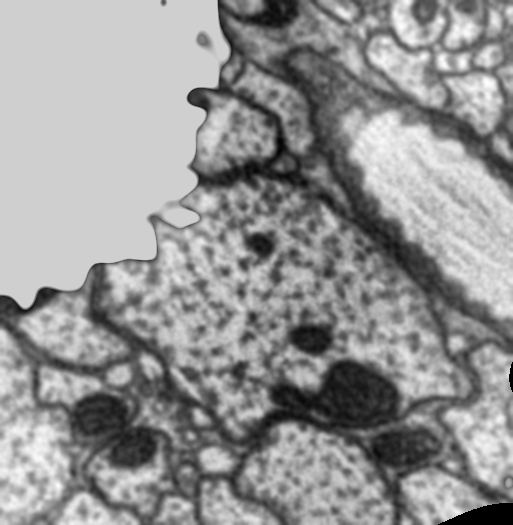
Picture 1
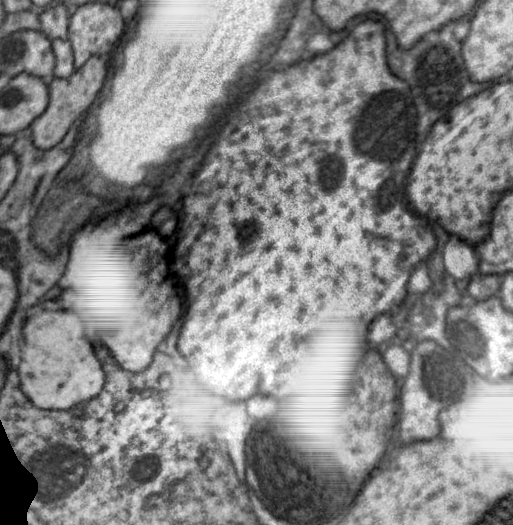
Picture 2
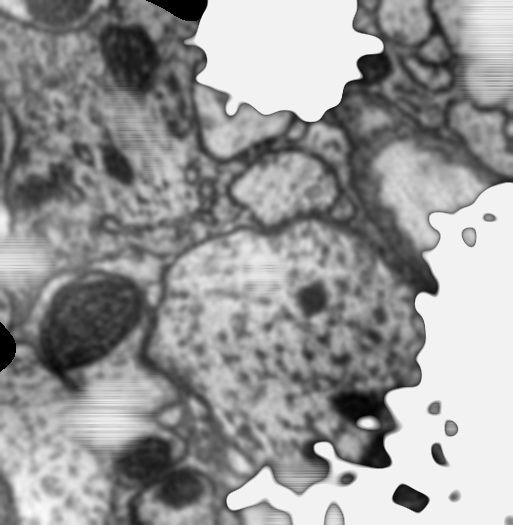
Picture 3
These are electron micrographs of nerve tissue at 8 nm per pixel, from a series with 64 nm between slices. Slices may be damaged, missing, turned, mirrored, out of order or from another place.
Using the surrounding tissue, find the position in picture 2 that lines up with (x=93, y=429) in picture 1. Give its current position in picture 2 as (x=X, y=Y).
(x=453, y=381)

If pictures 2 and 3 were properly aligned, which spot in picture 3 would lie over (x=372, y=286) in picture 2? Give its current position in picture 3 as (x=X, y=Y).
(x=239, y=413)

